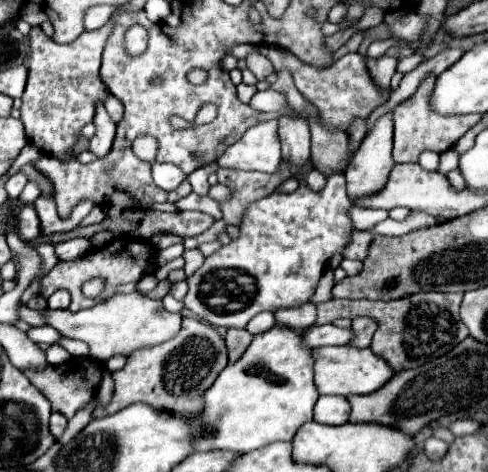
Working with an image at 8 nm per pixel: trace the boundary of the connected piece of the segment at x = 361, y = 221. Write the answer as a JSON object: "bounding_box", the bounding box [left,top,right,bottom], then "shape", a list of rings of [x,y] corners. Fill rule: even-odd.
{"bounding_box":[350,207,388,229],"shape":[[[352,207],[350,209],[350,217],[352,217],[356,229],[372,229],[376,223],[380,223],[380,221],[384,221],[388,217],[388,211]]]}

